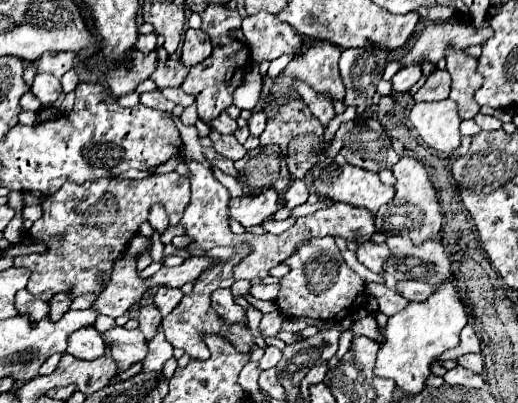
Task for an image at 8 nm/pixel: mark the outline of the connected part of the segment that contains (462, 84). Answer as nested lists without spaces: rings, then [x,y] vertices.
[[[448,49],[445,60],[452,81],[449,98],[460,105],[462,119],[472,119],[480,111],[480,105],[472,98],[472,89],[476,91],[483,84],[483,77],[477,72],[478,59],[468,57],[463,50]]]

